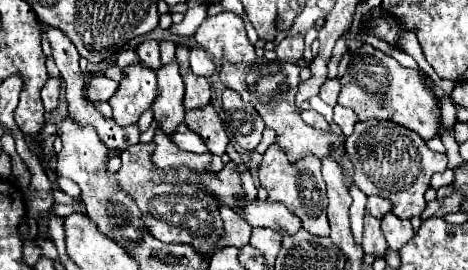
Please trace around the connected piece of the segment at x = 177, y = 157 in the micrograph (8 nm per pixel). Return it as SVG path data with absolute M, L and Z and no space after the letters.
M161 130L155 132L153 136L155 152L153 152L153 162L161 168L189 168L189 170L201 170L207 172L207 164L211 162L209 154L193 154L193 152L183 152L179 150L167 134L161 134Z

